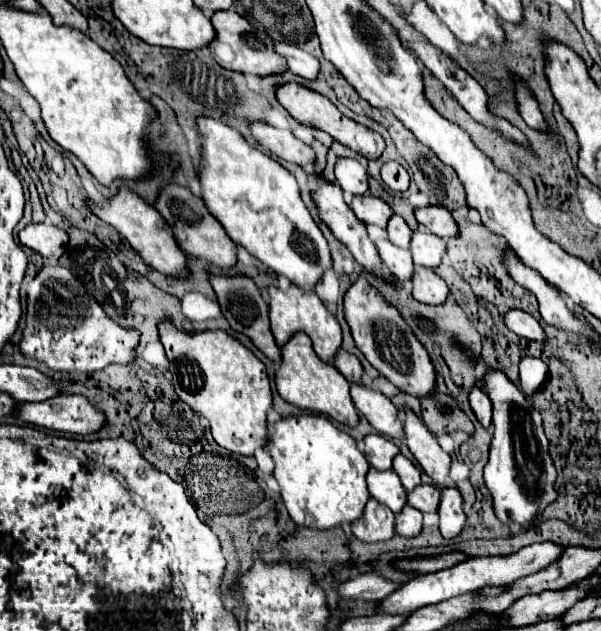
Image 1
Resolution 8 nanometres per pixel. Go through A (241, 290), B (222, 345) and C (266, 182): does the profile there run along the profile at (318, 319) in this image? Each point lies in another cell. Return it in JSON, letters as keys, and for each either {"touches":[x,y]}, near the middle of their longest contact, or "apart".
{"A":{"touches":[269,321]},"B":"apart","C":{"touches":[302,286]}}

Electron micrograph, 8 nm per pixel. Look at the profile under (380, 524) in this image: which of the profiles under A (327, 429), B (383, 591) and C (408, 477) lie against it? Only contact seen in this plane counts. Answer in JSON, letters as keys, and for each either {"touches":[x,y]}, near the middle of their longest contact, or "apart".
{"A":{"touches":[362,512]},"B":"apart","C":"apart"}

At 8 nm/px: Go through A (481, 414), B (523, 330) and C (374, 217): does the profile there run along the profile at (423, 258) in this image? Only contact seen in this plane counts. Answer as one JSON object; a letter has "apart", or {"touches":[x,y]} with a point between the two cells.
{"A":"apart","B":"apart","C":"apart"}

